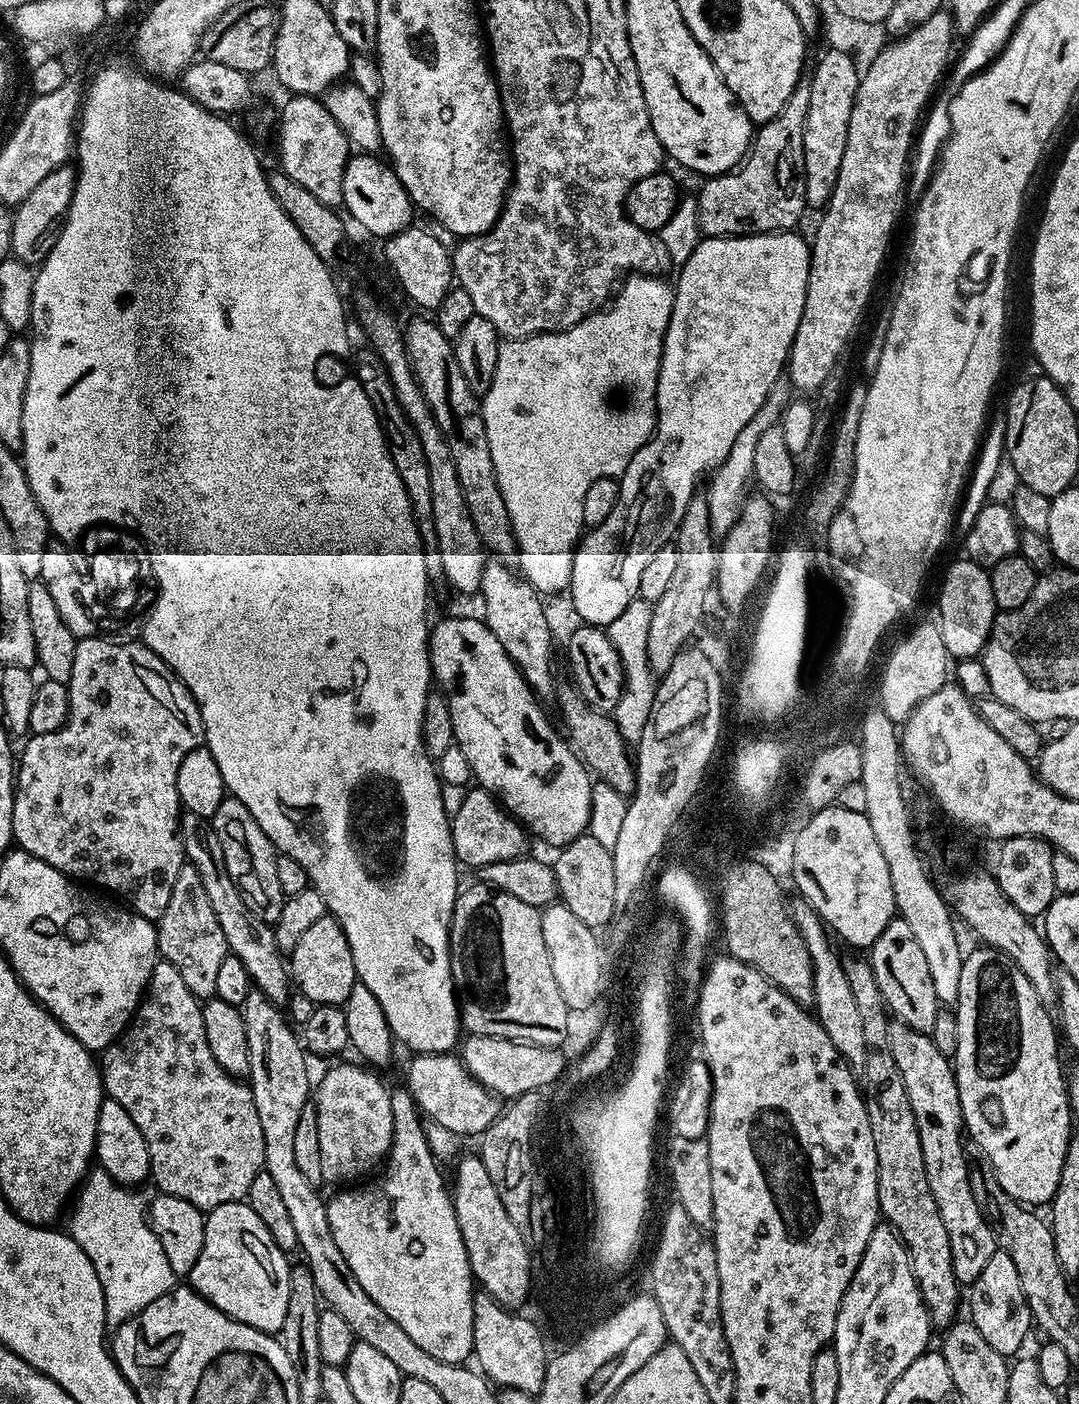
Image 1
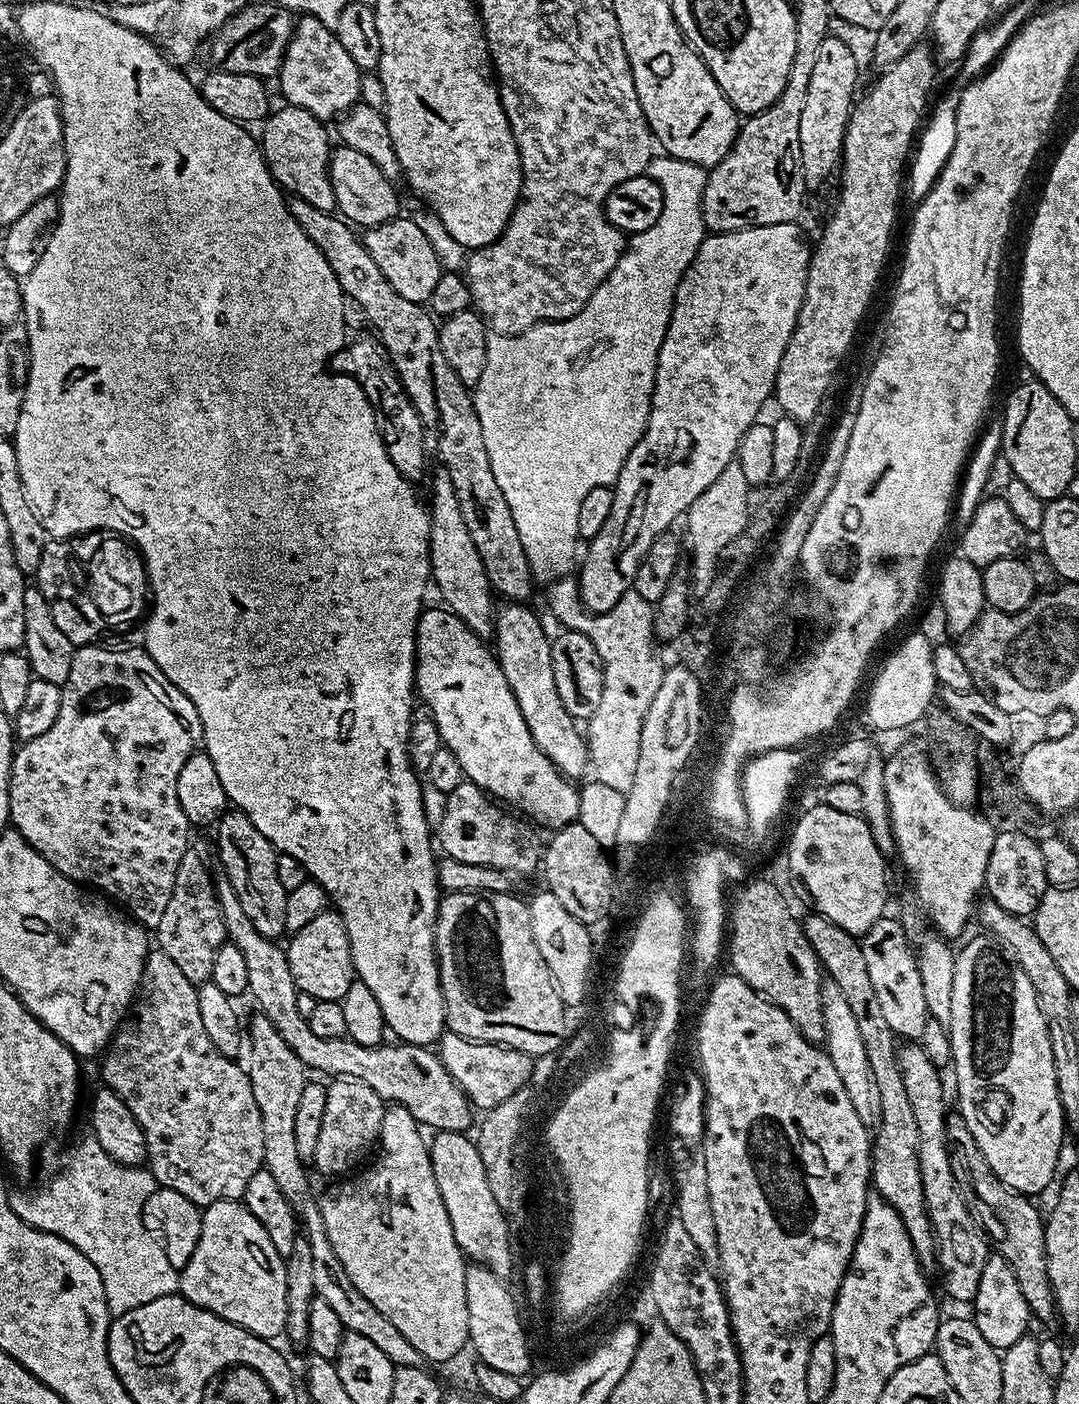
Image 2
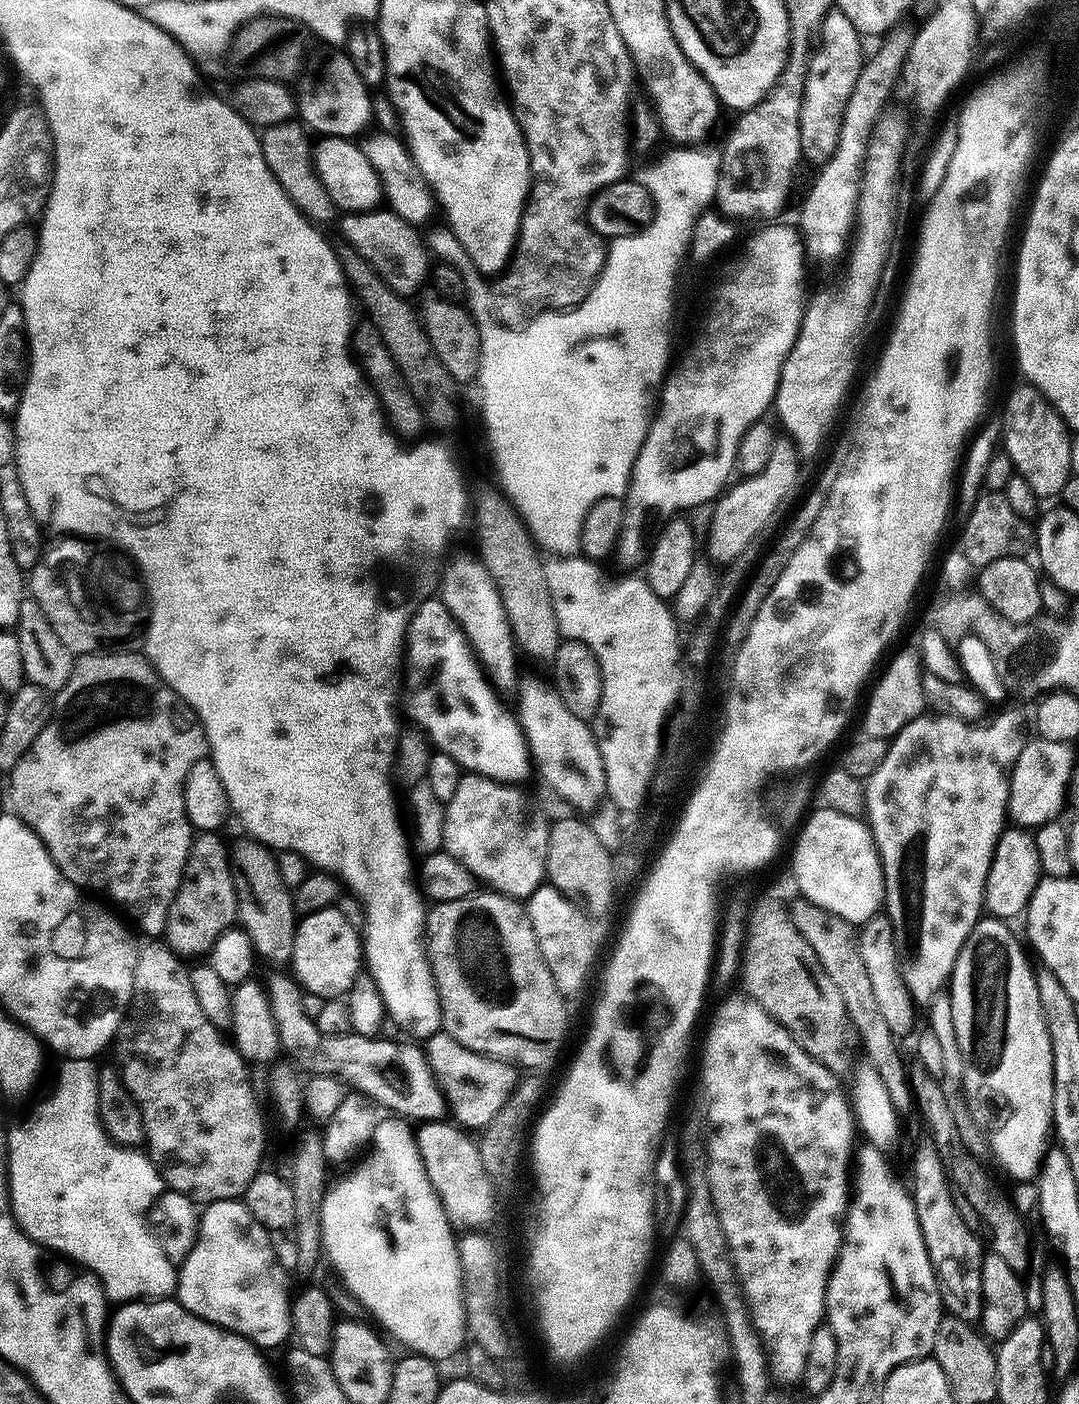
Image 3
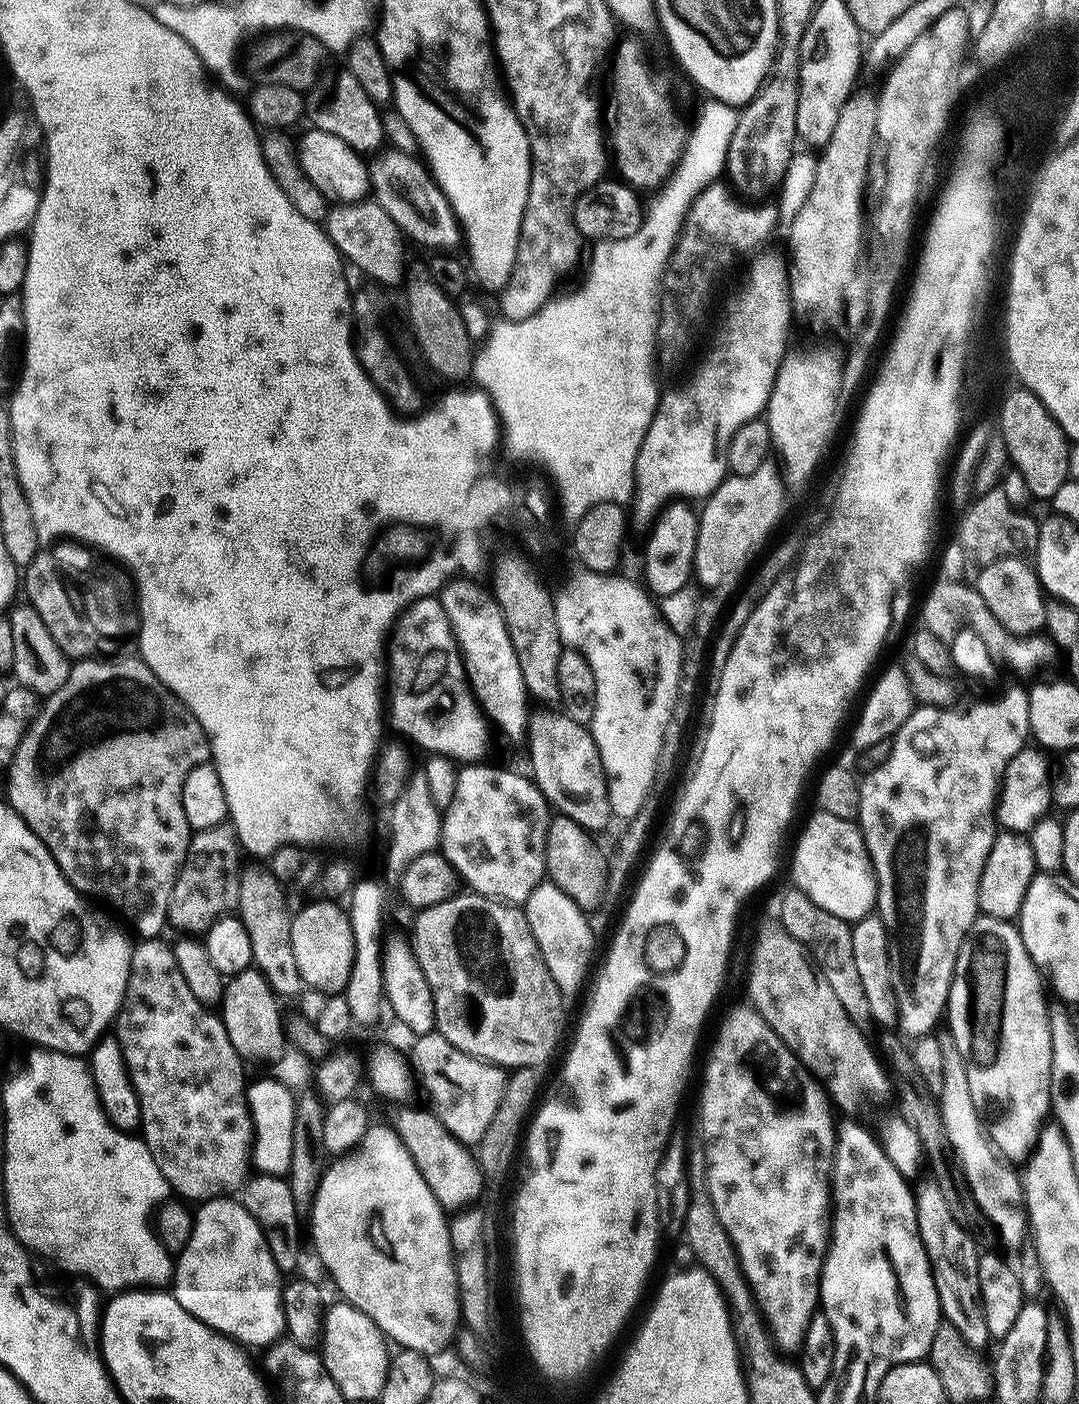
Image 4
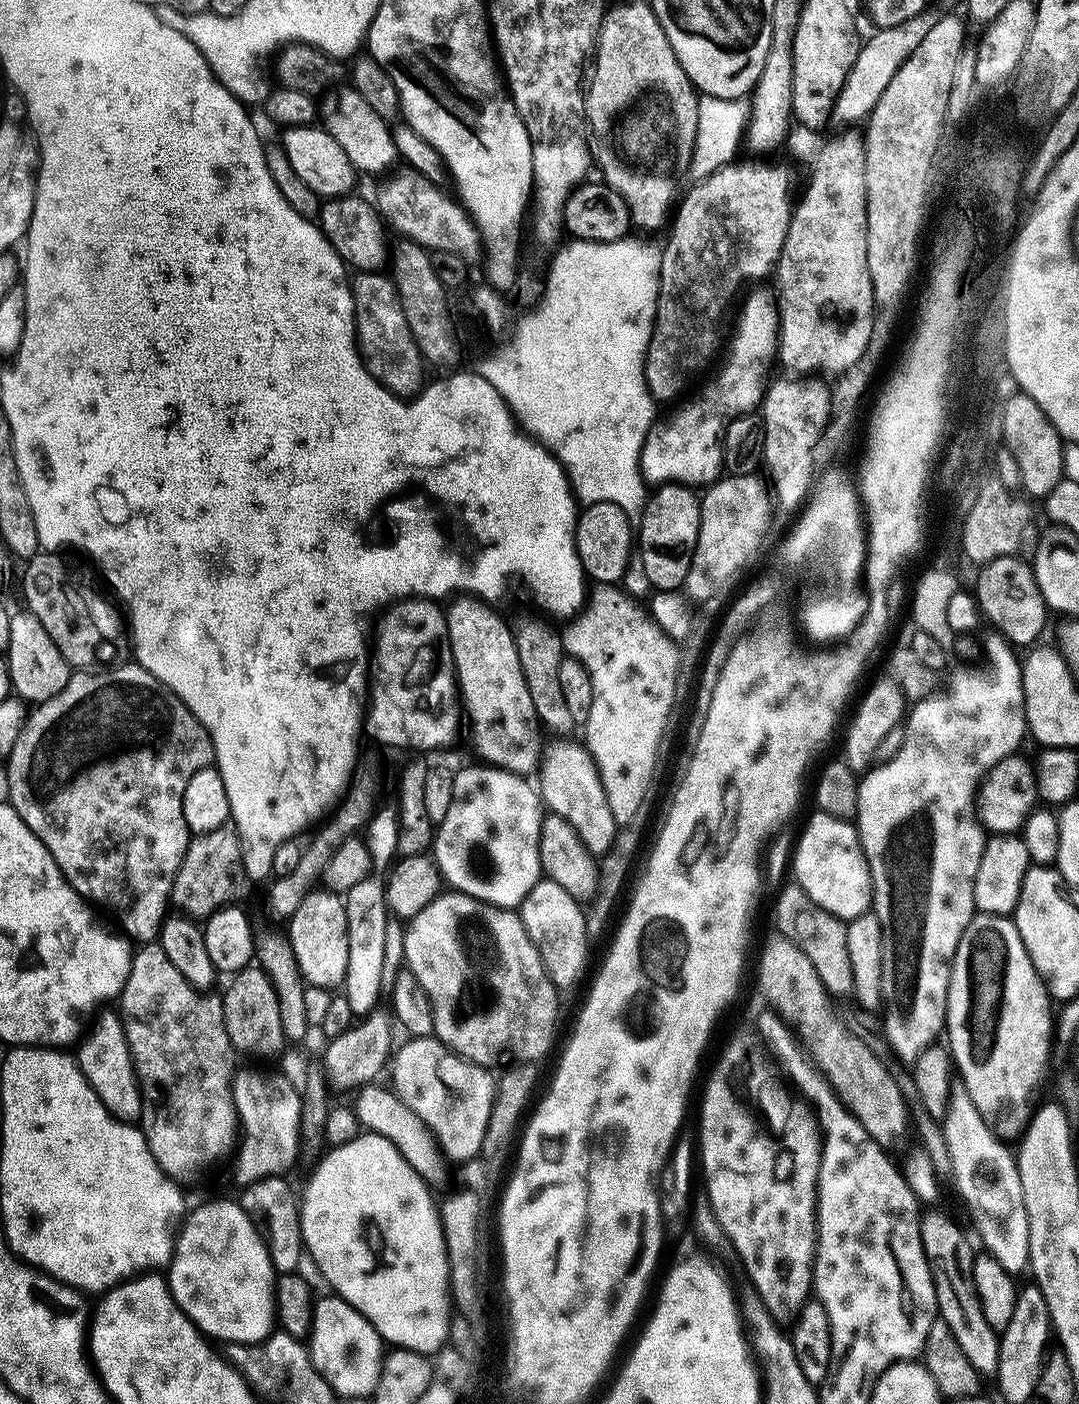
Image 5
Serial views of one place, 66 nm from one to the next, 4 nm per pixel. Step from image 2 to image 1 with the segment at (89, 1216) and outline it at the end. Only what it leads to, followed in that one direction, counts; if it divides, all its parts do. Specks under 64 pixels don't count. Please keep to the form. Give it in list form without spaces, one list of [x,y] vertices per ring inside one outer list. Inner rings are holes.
[[[102,1170],[89,1171],[74,1200],[76,1209],[72,1212],[70,1235],[78,1242],[78,1246],[82,1246],[86,1258],[90,1258],[98,1274],[98,1282],[102,1282],[106,1325],[112,1330],[119,1328],[127,1320],[133,1320],[134,1317],[139,1316],[142,1310],[146,1310],[146,1306],[150,1306],[150,1302],[158,1302],[158,1298],[171,1292],[178,1284],[178,1277],[166,1260],[162,1244],[152,1232],[146,1219],[149,1203],[149,1197],[144,1197],[140,1190],[121,1184]]]

